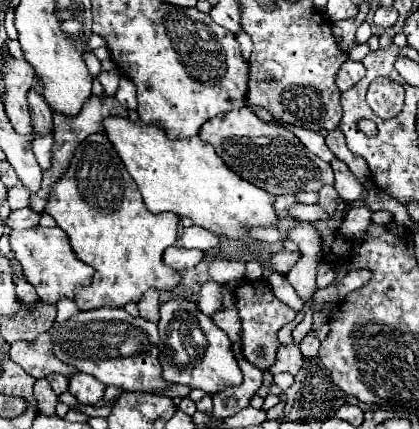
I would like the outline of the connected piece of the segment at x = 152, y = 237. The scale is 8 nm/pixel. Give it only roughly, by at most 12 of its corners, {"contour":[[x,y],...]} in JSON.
{"contour":[[103,133],[87,137],[47,213],[95,269],[79,309],[139,303],[175,213],[153,215]]}

